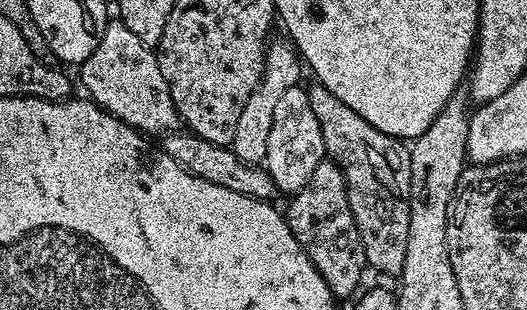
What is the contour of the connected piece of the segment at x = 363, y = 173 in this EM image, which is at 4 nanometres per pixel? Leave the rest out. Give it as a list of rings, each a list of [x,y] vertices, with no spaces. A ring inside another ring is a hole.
[[[319,84],[307,87],[310,108],[318,119],[318,128],[322,128],[324,153],[333,162],[340,165],[344,174],[344,183],[348,193],[350,212],[356,221],[360,233],[360,243],[364,249],[364,261],[369,267],[381,270],[384,274],[399,276],[402,264],[406,260],[406,240],[410,236],[410,150],[401,139],[392,138],[386,132],[374,128],[370,120],[358,116],[350,104],[342,104],[334,92]]]

